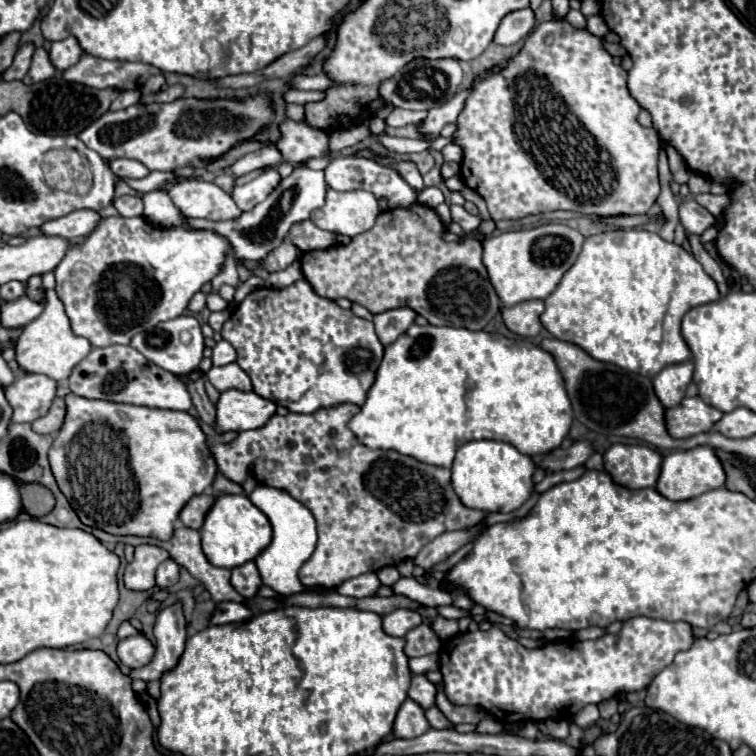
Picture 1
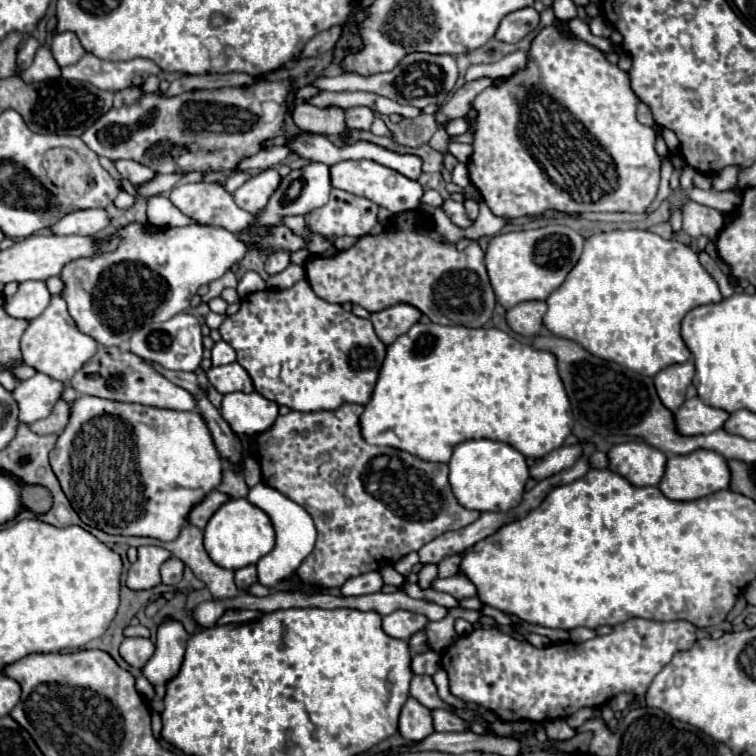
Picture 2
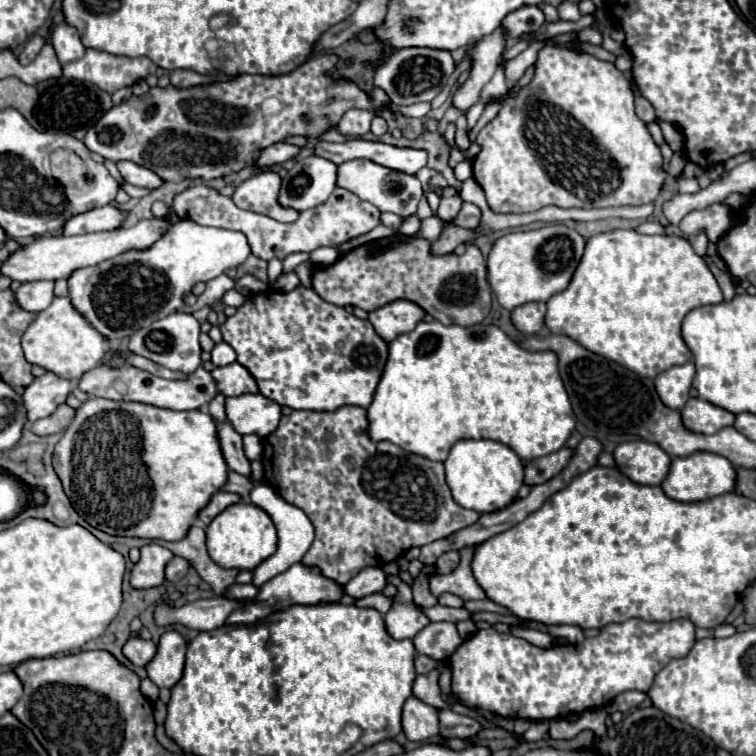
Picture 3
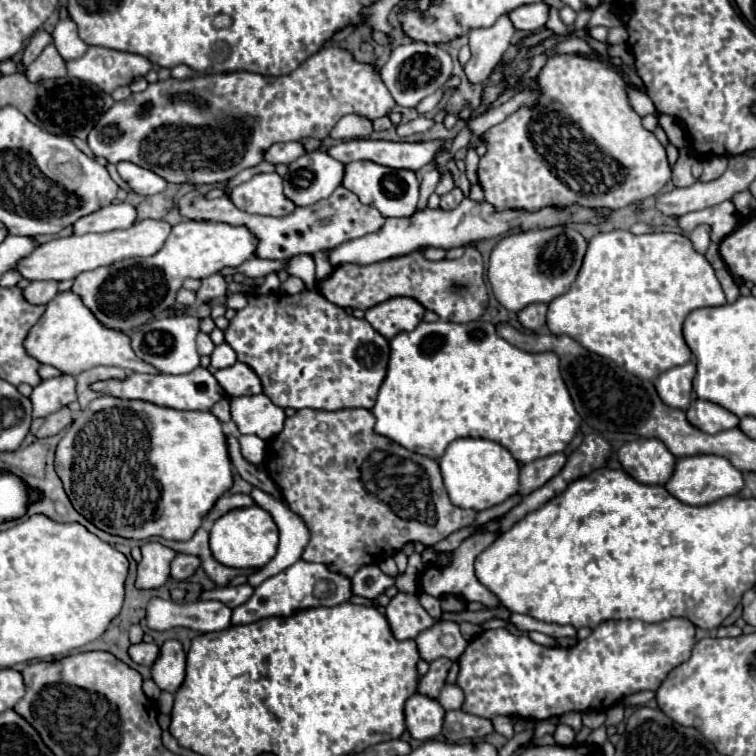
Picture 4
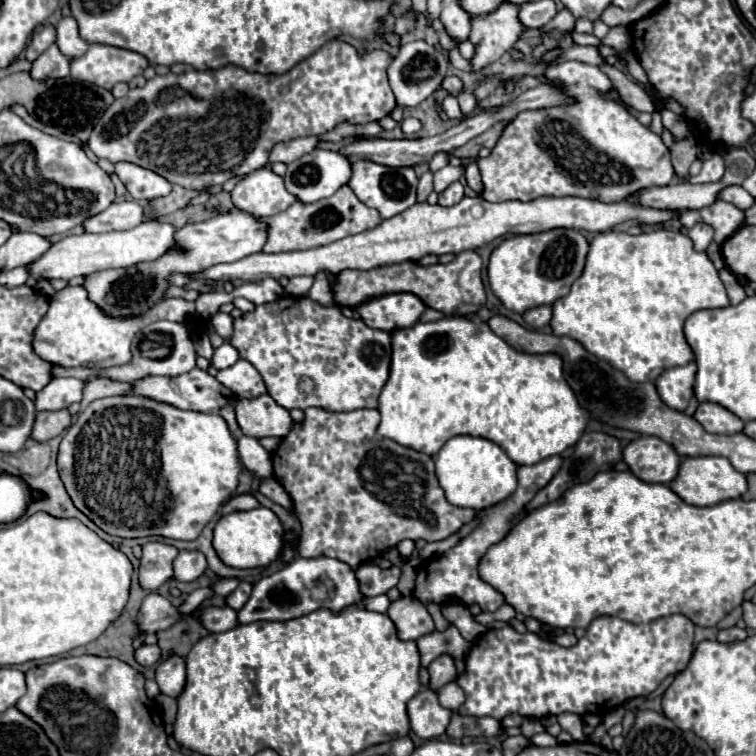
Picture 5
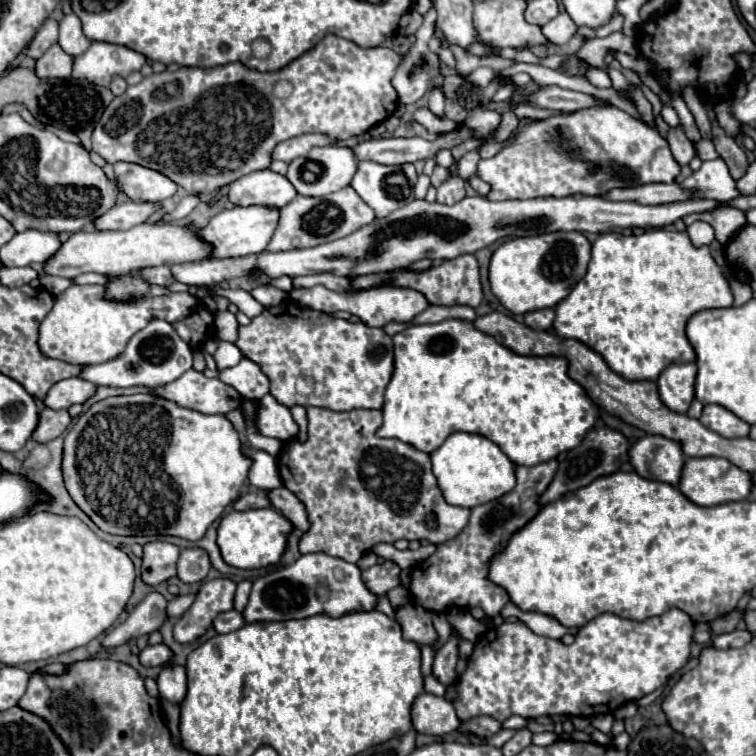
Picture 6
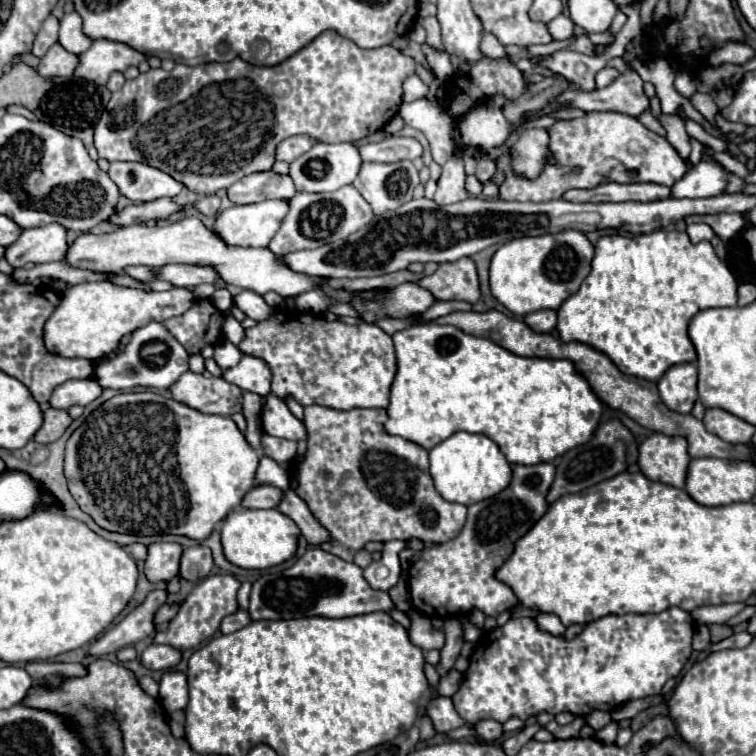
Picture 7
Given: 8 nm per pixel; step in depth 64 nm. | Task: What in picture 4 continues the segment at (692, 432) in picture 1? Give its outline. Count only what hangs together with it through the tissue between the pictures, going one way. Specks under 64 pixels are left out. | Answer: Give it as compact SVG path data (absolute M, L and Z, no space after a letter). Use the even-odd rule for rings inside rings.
M694 400L690 404L690 408L686 410L688 422L694 424L696 428L700 428L706 434L716 434L722 430L730 430L730 428L738 428L740 418L732 412L728 412L726 408L714 404L714 402L706 402L706 400Z

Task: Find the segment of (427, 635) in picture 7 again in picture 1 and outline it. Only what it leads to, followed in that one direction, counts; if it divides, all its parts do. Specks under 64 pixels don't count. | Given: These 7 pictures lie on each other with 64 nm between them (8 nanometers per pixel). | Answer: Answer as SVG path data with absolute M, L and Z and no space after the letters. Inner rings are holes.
M386 566L377 572L380 582L385 586L391 586L397 582L401 575L396 566ZM394 610L390 614L382 616L382 628L390 636L404 636L412 628L422 624L422 614L412 612L412 610Z

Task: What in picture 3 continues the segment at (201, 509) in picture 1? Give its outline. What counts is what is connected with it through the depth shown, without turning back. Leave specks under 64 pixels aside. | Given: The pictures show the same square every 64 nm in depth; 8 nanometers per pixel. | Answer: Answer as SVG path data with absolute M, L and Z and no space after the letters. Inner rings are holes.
M218 492L212 496L212 500L208 502L208 506L204 510L198 512L198 520L208 526L222 510L226 510L232 504L238 504L242 498L238 494L230 494L230 492Z

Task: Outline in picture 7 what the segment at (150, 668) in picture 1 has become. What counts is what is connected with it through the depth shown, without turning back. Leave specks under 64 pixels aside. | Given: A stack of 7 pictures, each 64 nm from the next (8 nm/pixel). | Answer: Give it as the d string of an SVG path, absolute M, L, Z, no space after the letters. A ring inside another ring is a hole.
M166 672L160 680L160 702L166 712L184 710L188 704L188 682L182 672Z

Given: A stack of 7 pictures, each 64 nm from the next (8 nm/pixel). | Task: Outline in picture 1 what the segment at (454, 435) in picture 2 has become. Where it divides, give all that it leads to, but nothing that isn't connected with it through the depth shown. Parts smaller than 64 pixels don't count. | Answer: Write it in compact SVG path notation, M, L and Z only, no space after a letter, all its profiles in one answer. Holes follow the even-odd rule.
M412 324L408 328L408 332L404 332L396 342L386 346L382 364L380 364L380 368L376 372L376 382L368 392L366 404L352 418L350 428L356 434L356 438L362 444L366 444L368 448L396 450L396 452L412 456L412 458L416 458L416 460L420 460L424 464L450 468L452 460L454 460L454 454L456 454L456 448L466 444L466 442L470 442L470 440L484 440L484 438L486 440L502 440L502 442L508 442L508 444L516 446L522 454L528 454L528 456L546 454L546 452L550 452L550 450L554 450L554 448L558 448L562 444L562 440L566 438L566 434L570 430L570 424L572 424L572 406L570 406L570 400L568 400L568 394L566 394L566 388L564 388L564 380L562 380L562 376L560 376L560 372L556 368L554 358L546 350L542 350L540 346L536 346L536 344L532 344L528 340L506 338L506 336L502 336L498 332L484 332L484 330L472 332L472 330L454 328L454 326L432 326L432 324L418 326L418 324Z

